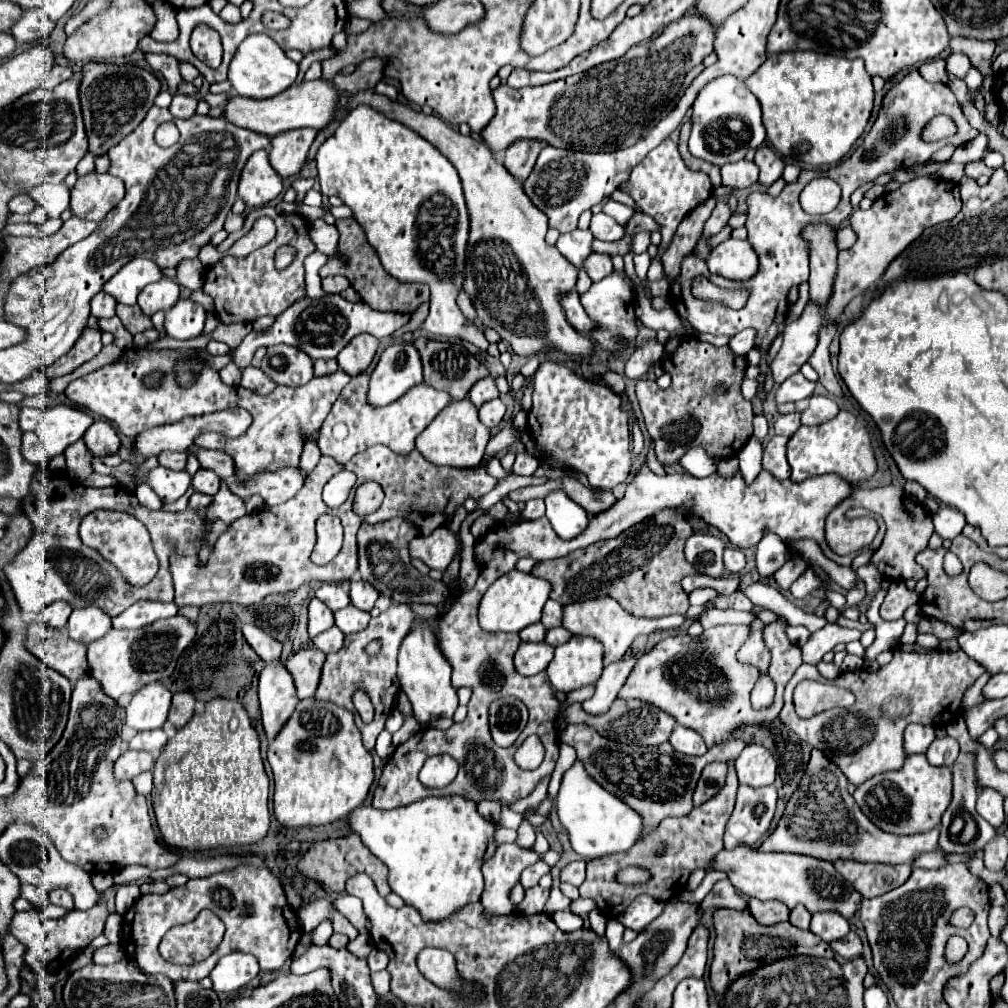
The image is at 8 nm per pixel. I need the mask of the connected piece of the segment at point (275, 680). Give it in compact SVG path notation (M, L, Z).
M282 661L274 665L266 665L260 673L260 709L262 709L262 723L266 729L268 739L274 739L282 725L296 709L296 687L292 675L284 667Z

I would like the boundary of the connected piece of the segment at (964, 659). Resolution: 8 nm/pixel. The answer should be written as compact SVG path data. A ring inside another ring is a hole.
M916 643L898 645L894 649L894 659L882 667L878 673L846 671L832 683L838 687L848 687L856 695L856 703L848 709L830 709L810 719L802 719L794 711L792 691L798 681L818 679L826 681L816 665L802 663L794 677L788 681L784 691L784 709L780 719L788 725L802 741L812 747L822 747L826 755L844 771L846 779L856 787L878 773L898 771L904 765L902 733L908 723L922 725L942 725L948 717L960 715L962 693L984 673L984 667L974 663L964 651L944 653L938 649L924 649Z

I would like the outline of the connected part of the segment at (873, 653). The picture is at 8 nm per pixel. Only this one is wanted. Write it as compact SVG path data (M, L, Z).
M882 579L878 593L872 597L872 601L870 601L870 605L868 605L868 611L866 611L866 617L868 617L868 621L874 625L876 634L874 643L866 648L864 658L866 662L875 660L878 653L882 653L882 651L886 651L886 649L892 649L894 639L898 639L898 637L902 635L904 625L906 625L904 619L898 619L898 621L884 621L884 619L880 619L880 615L878 615L880 603L884 601L884 593L886 593L888 587L890 587L890 583L888 583L886 579Z

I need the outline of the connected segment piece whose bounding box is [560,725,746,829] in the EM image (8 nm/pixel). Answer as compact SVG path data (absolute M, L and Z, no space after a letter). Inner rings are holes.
M568 725L562 731L560 741L572 745L578 753L578 761L584 763L584 769L596 783L600 783L608 793L620 797L626 805L638 811L644 817L644 825L654 829L666 817L682 817L692 811L692 793L696 781L702 773L702 767L712 761L732 761L744 749L744 741L726 739L724 743L712 745L702 757L688 757L672 751L670 743L662 743L658 747L640 747L640 745L624 745L610 739L600 737L588 725Z

